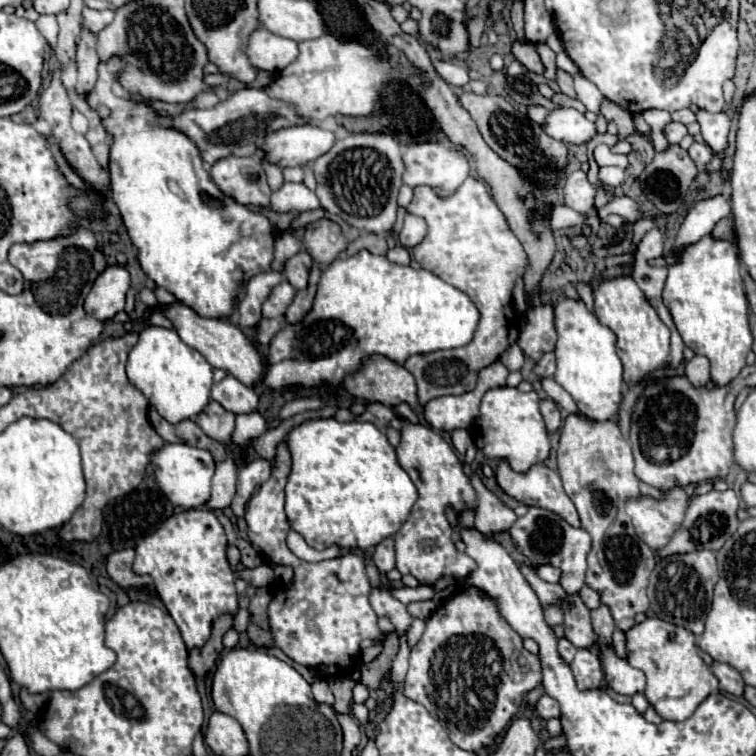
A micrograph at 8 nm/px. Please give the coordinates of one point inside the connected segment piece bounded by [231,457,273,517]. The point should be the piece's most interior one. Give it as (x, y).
(258, 471)

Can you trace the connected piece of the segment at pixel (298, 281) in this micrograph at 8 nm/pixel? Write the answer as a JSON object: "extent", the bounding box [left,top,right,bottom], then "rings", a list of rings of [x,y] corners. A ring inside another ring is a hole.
{"extent":[285,251,313,289],"rings":[[[307,251],[297,253],[295,257],[291,257],[285,263],[285,277],[291,281],[291,285],[295,289],[305,289],[307,287],[307,277],[309,277],[311,265],[313,265],[313,259]]]}

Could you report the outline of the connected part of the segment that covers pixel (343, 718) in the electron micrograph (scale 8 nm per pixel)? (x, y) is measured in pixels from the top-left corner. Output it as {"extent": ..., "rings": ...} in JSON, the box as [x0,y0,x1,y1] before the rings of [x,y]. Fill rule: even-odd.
{"extent":[339,715,361,755],"rings":[[[339,715],[339,723],[343,727],[343,739],[345,739],[345,755],[349,755],[357,745],[359,745],[359,739],[361,739],[361,729],[359,725],[353,721],[351,715]]]}

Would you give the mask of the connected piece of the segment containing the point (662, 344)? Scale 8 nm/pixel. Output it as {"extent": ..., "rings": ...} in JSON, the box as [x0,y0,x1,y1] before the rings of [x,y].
{"extent":[595,275,669,385],"rings":[[[621,275],[603,279],[595,289],[595,315],[617,335],[617,355],[623,363],[627,385],[639,383],[647,373],[669,363],[669,329],[659,319],[633,277]]]}

